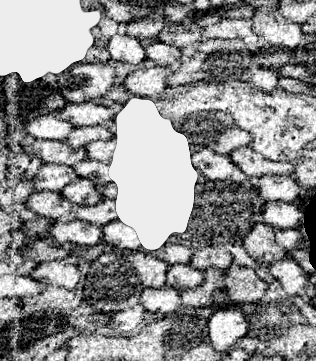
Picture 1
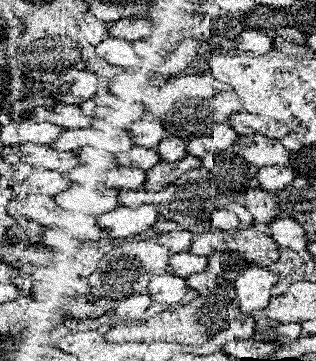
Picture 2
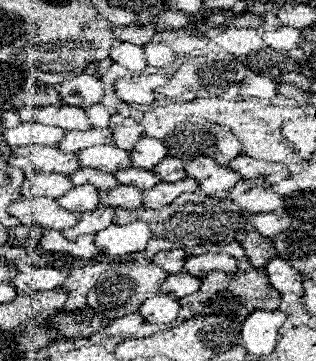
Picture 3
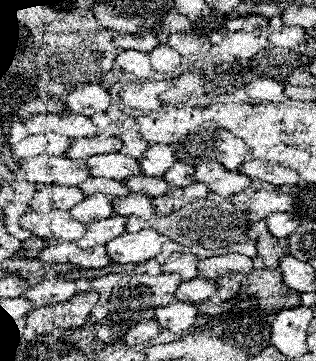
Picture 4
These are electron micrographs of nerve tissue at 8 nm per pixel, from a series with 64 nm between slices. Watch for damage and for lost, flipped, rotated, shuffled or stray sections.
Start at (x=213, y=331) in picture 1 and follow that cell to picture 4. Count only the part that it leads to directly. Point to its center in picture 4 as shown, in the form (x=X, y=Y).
(x=290, y=330)

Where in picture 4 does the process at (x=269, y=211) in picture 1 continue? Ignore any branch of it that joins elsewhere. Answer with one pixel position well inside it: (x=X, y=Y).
(x=281, y=225)

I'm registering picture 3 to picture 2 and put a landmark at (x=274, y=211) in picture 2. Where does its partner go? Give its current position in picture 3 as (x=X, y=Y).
(x=278, y=256)

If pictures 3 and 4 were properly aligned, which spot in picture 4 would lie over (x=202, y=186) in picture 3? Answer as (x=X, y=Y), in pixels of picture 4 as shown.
(x=220, y=190)

